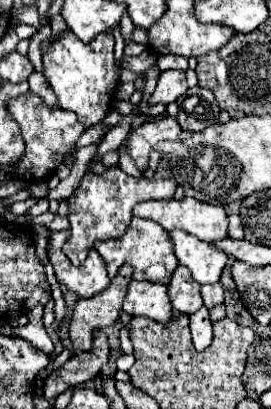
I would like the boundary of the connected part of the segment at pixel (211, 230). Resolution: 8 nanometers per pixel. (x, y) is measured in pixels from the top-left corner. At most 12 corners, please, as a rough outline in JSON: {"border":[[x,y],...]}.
{"border":[[190,197],[142,201],[134,217],[200,241],[228,237],[222,205]]}

